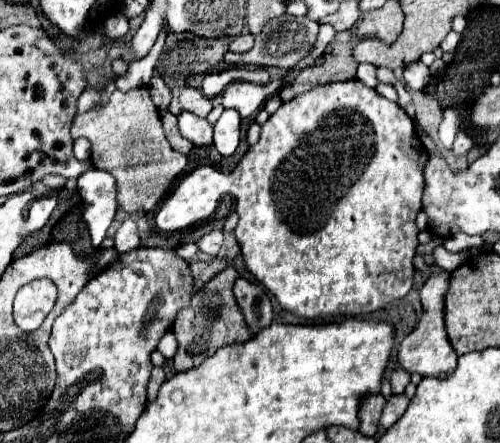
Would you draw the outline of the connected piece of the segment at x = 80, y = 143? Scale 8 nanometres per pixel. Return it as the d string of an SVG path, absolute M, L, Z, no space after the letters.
M79 137L75 141L75 157L79 161L89 161L91 159L91 143L85 137Z

